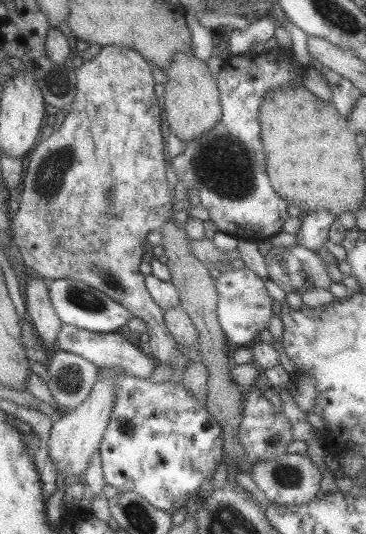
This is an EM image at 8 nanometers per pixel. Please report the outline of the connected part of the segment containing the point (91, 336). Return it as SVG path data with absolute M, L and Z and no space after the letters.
M67 323L61 324L56 336L55 348L83 357L98 368L123 369L128 376L148 380L155 371L155 359L144 354L140 345L133 345L122 338L118 331L112 333L96 333L77 328Z

